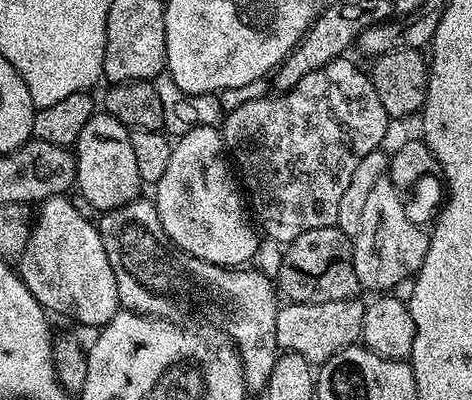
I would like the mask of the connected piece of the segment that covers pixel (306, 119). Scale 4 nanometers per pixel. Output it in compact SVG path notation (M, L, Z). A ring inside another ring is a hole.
M339 58L328 62L324 66L320 66L320 70L312 70L312 74L304 74L304 78L300 78L300 82L296 82L296 86L292 86L286 92L278 92L274 96L258 96L255 100L246 100L243 104L238 104L234 109L225 113L224 119L220 125L220 131L224 141L224 147L232 157L233 163L238 163L237 171L242 171L241 179L244 181L244 192L248 197L249 207L252 209L253 215L256 217L256 224L263 233L267 232L274 240L279 240L282 246L291 244L296 238L300 238L300 234L304 234L308 230L320 230L321 228L333 228L337 225L338 219L336 213L340 210L340 197L344 194L344 189L348 187L348 182L355 172L356 166L360 166L360 162L368 154L379 151L383 147L382 139L386 136L392 124L392 117L384 110L384 105L380 102L380 94L376 94L376 86L370 81L369 75L365 71L361 72L356 65L350 61L350 58Z

